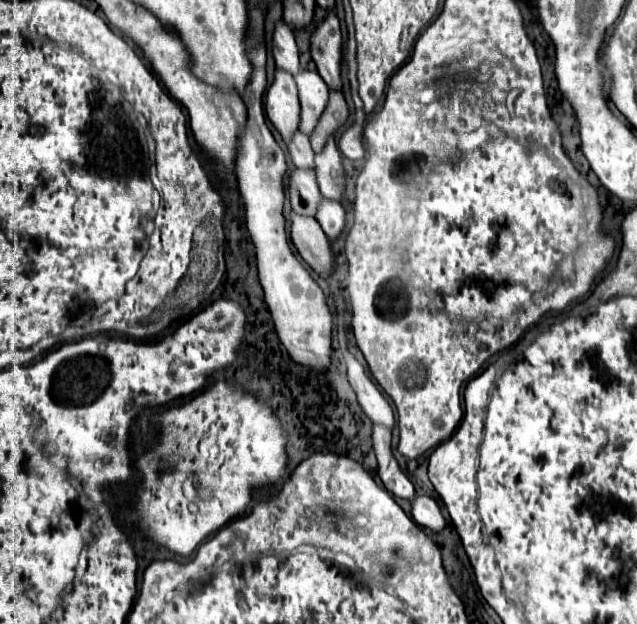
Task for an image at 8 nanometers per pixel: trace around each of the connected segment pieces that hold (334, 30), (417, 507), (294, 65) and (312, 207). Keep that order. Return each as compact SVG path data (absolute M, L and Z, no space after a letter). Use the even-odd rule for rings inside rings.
M327 13L325 19L315 25L311 35L311 57L323 81L331 89L341 89L341 29L335 13Z
M415 497L411 499L411 515L417 525L429 527L433 531L441 531L445 527L445 519L431 497Z
M283 19L275 23L271 51L273 51L277 67L281 67L281 69L285 69L289 73L299 71L299 51L295 47L295 37L293 37L291 27L285 25Z
M295 169L289 173L289 199L295 213L315 215L321 201L321 193L315 181L313 169Z

